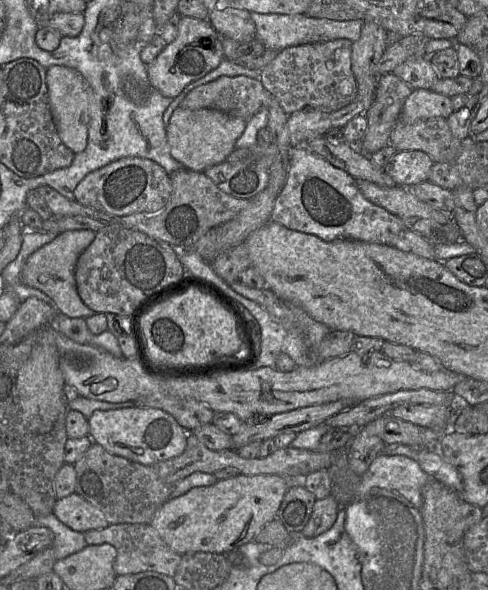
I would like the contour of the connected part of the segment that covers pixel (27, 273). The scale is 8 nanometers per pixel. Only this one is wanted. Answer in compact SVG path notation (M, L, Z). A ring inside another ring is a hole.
M66 230L51 242L34 251L25 261L20 273L20 281L49 296L58 312L71 318L87 318L95 314L80 298L75 281L75 266L80 254L95 238L91 230Z

